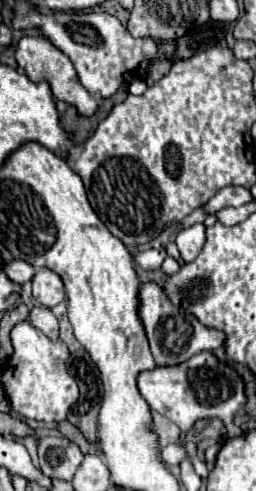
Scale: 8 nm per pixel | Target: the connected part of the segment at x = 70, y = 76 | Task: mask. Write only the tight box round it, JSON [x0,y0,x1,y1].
[16,37,98,117]

